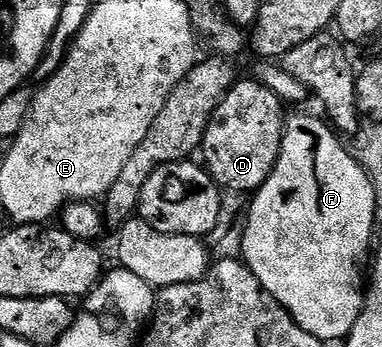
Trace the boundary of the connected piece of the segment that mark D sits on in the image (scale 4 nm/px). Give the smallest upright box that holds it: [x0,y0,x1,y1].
[202,80,286,192]

